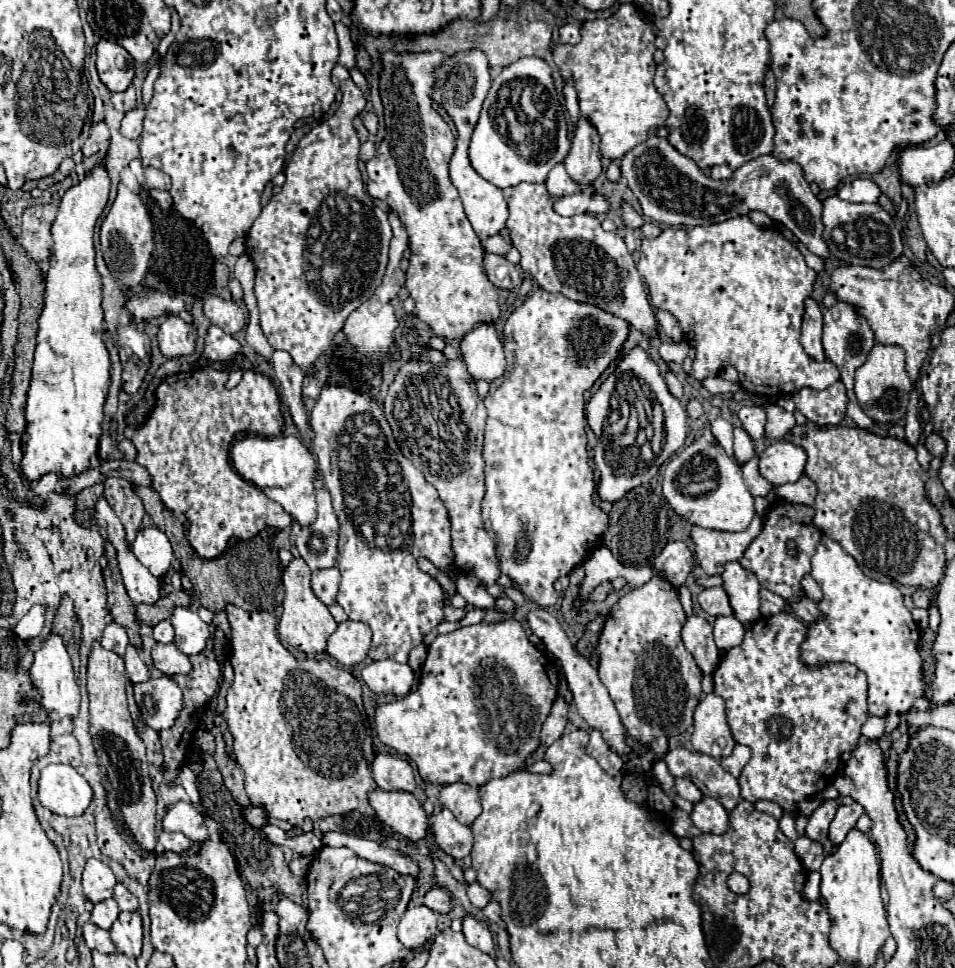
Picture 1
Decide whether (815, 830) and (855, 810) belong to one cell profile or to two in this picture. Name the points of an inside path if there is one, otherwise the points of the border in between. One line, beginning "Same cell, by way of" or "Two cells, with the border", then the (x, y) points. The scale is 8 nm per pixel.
Two cells, with the border (837, 846), (829, 838), (829, 828), (841, 804)

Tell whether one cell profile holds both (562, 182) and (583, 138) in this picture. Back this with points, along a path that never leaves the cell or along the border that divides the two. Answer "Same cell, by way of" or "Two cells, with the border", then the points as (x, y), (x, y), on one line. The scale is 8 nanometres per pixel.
Two cells, with the border (563, 163), (565, 165), (566, 171), (568, 171), (568, 173), (572, 176), (572, 179), (575, 179), (580, 183), (588, 184), (590, 187)

